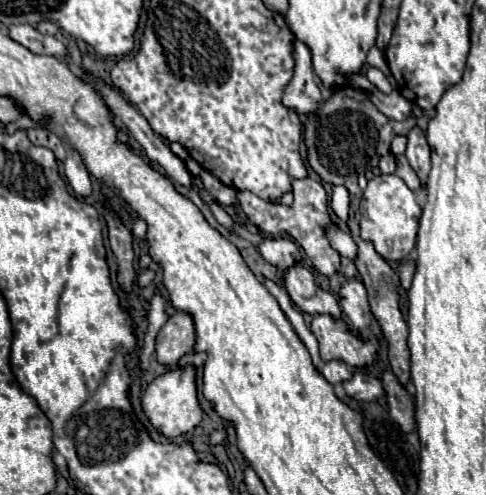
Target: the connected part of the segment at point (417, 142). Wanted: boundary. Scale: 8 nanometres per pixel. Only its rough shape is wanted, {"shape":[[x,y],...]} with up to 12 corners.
{"shape":[[420,128],[408,134],[406,158],[424,184],[430,148]]}

